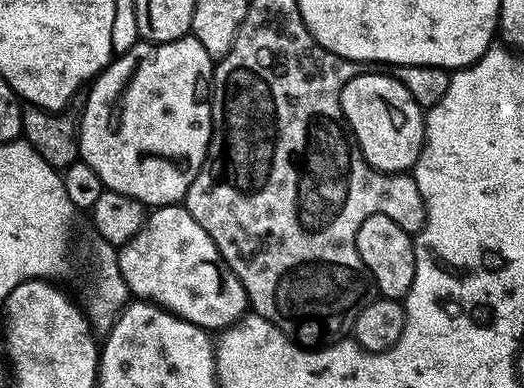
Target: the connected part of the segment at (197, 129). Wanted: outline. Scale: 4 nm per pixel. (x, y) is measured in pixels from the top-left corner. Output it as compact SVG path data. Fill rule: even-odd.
M180 37L167 43L138 43L130 47L121 57L114 57L113 62L88 86L89 98L85 101L85 110L79 113L79 140L81 142L80 160L85 161L95 171L95 175L102 180L105 189L115 191L119 195L133 197L146 207L158 205L175 205L184 202L187 191L199 175L201 164L205 162L207 147L213 130L213 106L211 104L211 90L213 88L214 58L203 51L203 43L194 37Z

